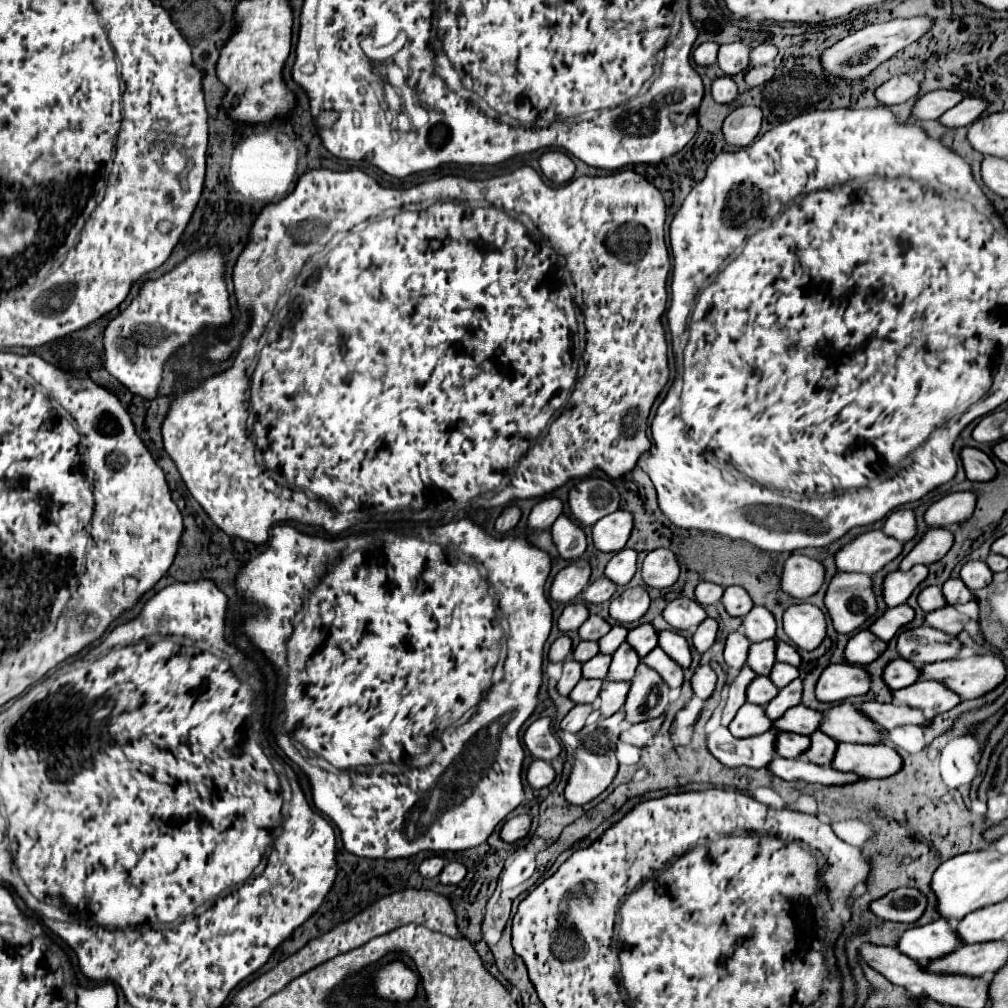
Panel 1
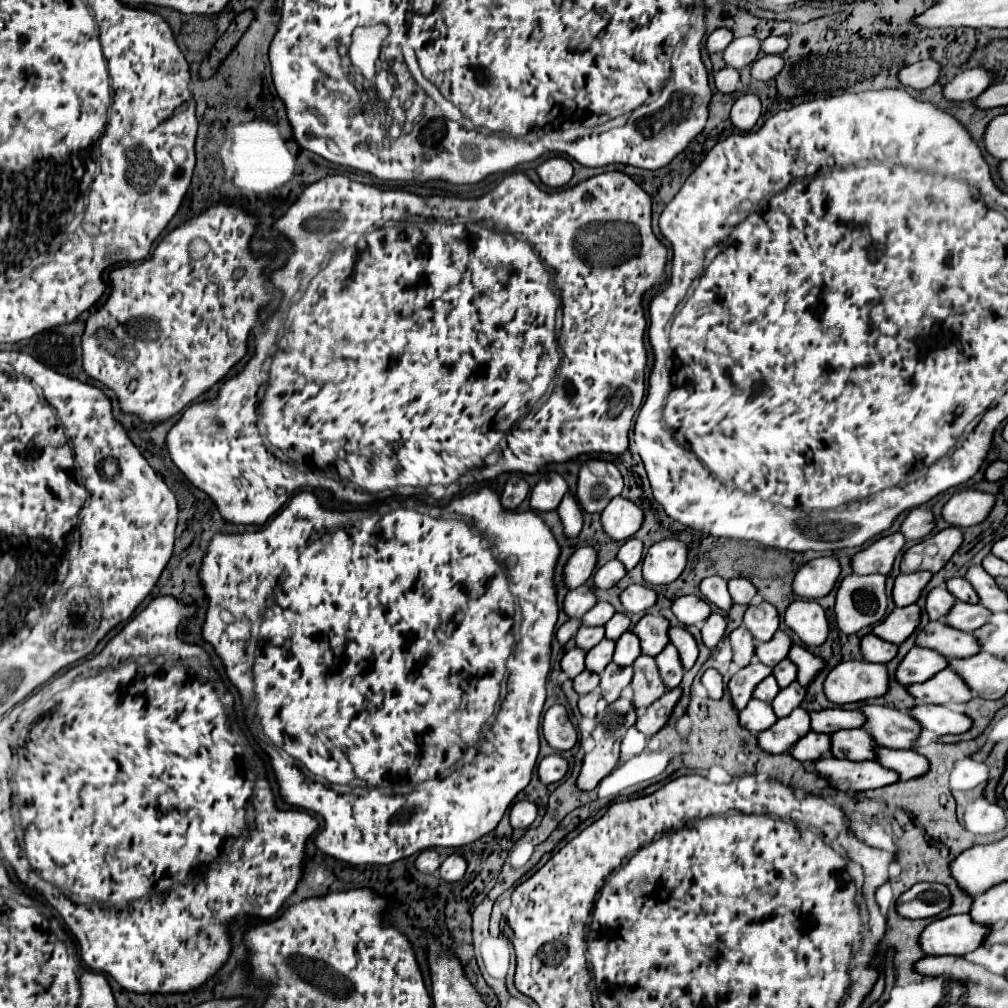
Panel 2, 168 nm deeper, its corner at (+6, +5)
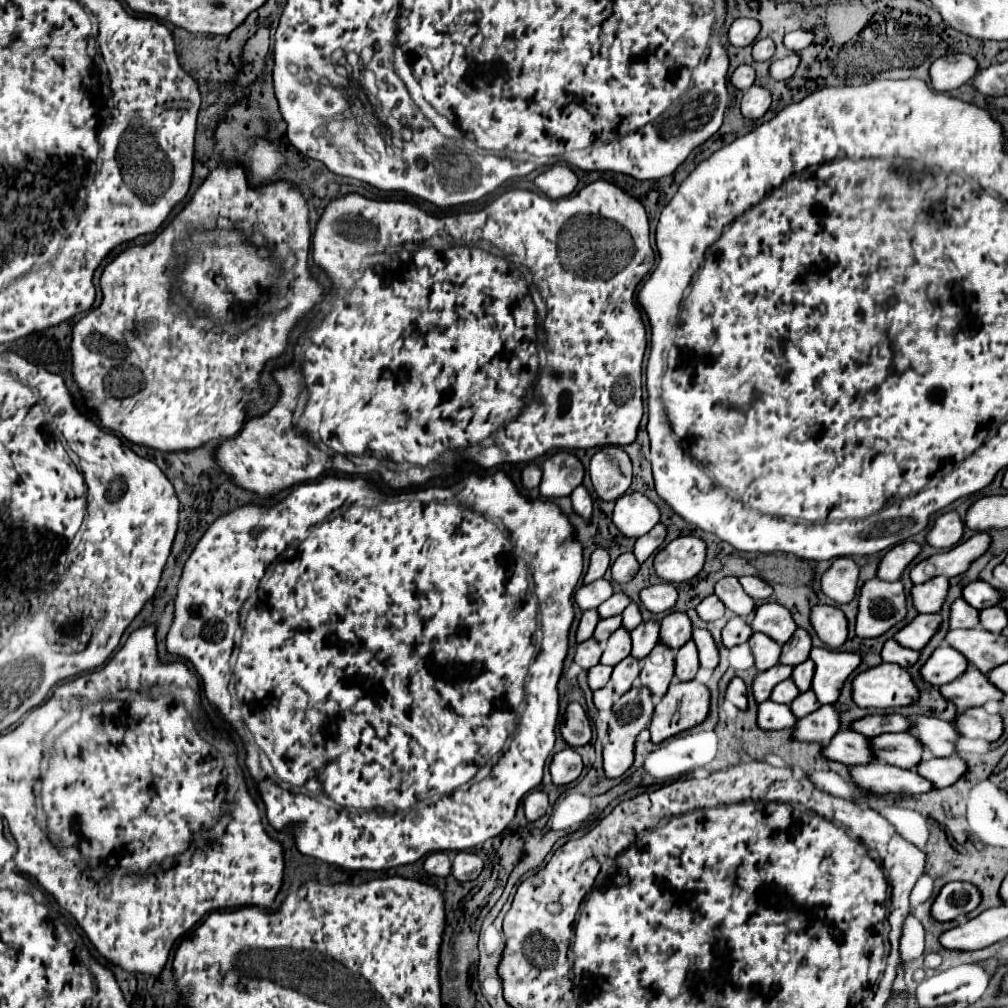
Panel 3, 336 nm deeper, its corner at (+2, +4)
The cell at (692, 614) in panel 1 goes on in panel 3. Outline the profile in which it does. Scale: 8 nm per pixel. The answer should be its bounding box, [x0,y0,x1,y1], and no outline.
[697,595,725,621]

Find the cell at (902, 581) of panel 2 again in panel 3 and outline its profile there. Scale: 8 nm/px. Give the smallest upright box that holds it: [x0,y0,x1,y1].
[913,577,949,613]

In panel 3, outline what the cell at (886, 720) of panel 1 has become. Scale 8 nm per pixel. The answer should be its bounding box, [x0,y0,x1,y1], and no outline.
[955,707,1003,741]

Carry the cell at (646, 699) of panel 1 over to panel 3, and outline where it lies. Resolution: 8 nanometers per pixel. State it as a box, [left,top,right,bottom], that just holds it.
[639,643,675,701]

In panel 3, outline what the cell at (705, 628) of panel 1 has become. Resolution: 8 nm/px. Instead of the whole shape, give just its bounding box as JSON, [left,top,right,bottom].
[721,617,753,647]

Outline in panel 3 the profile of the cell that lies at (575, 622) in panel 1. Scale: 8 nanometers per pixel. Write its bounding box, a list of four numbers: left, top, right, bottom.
[575,579,613,611]

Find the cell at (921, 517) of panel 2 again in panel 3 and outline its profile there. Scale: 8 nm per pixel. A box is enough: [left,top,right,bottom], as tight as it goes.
[927,511,965,549]

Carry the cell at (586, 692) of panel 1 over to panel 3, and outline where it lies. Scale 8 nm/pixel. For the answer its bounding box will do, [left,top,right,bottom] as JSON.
[589,665,613,691]

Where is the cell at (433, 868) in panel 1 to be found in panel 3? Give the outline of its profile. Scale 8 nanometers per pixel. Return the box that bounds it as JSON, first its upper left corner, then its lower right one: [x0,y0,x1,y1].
[425,853,451,877]

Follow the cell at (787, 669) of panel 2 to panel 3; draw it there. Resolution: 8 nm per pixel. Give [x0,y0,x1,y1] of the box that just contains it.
[793,659,813,693]

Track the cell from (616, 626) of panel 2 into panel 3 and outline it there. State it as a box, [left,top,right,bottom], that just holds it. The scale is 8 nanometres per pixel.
[623,603,641,631]

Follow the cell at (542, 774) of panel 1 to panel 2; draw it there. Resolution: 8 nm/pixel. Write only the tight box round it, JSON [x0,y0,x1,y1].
[537,754,567,784]

